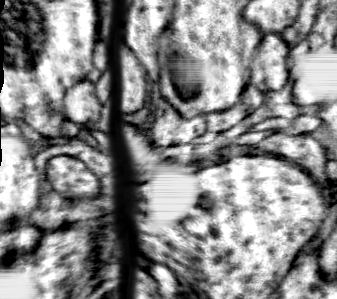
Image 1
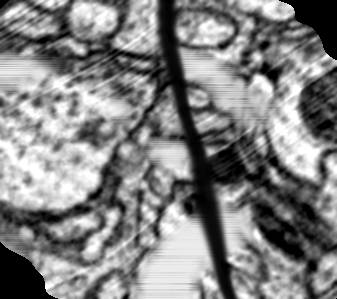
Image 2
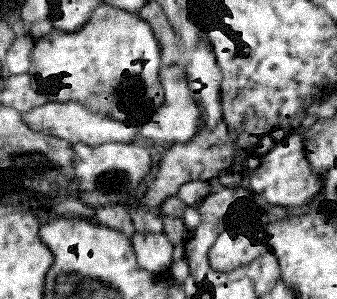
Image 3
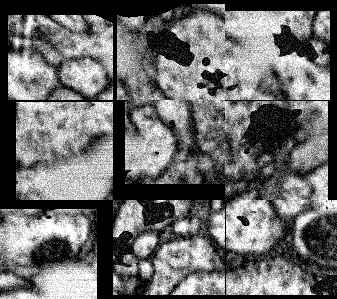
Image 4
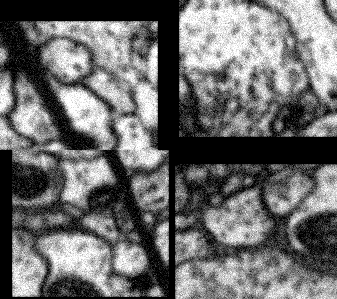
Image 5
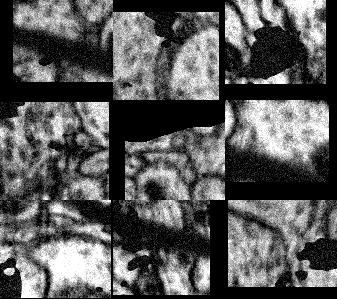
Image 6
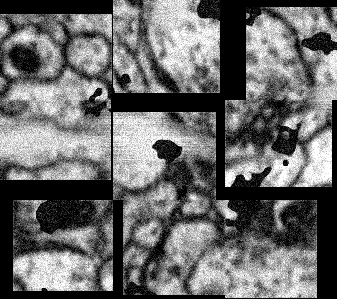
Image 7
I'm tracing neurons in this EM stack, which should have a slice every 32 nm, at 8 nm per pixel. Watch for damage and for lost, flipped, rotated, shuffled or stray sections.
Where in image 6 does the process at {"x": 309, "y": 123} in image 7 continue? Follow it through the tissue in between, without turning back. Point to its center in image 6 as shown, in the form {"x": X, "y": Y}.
{"x": 97, "y": 164}

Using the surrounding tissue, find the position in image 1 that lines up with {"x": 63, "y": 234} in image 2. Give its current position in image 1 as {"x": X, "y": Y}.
{"x": 307, "y": 148}

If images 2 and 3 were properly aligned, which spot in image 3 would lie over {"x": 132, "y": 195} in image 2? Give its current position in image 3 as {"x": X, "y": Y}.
{"x": 182, "y": 38}

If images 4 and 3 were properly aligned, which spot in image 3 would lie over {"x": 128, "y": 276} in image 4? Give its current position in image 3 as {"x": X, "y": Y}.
{"x": 172, "y": 224}

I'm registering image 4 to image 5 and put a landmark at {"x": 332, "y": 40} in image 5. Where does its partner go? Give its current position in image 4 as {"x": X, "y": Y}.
{"x": 311, "y": 78}

